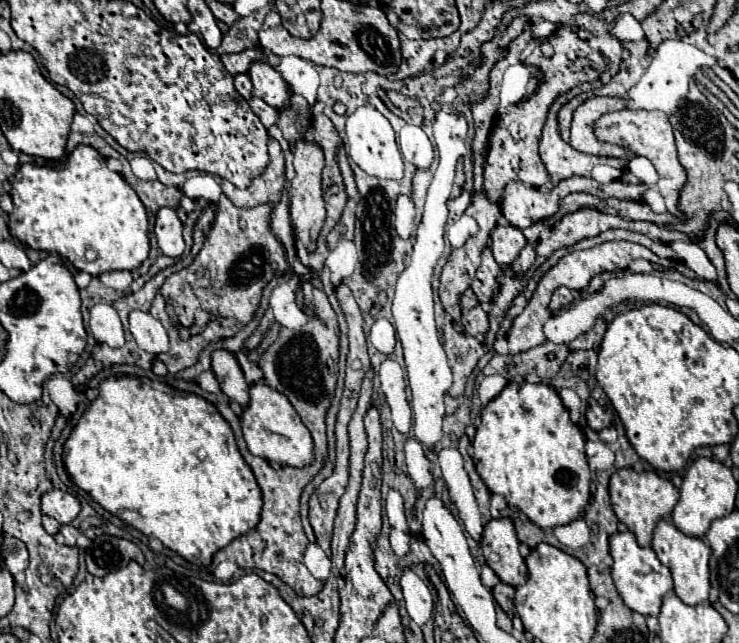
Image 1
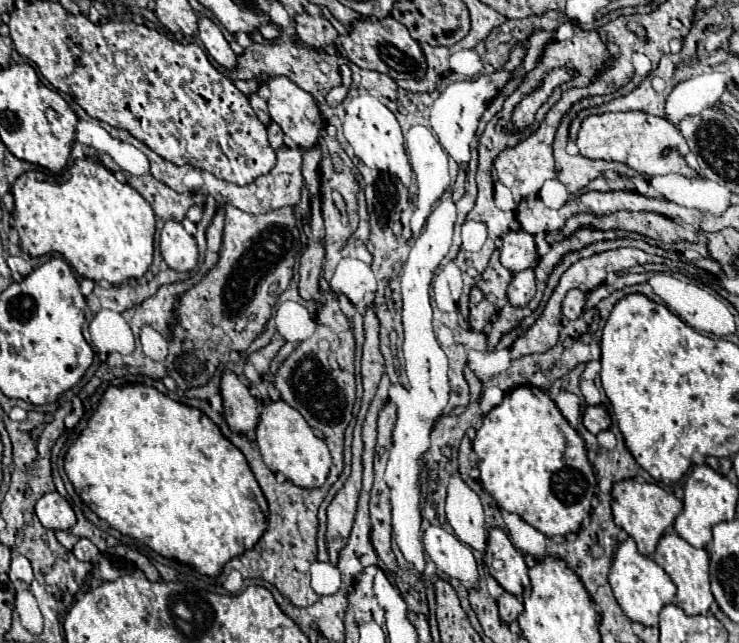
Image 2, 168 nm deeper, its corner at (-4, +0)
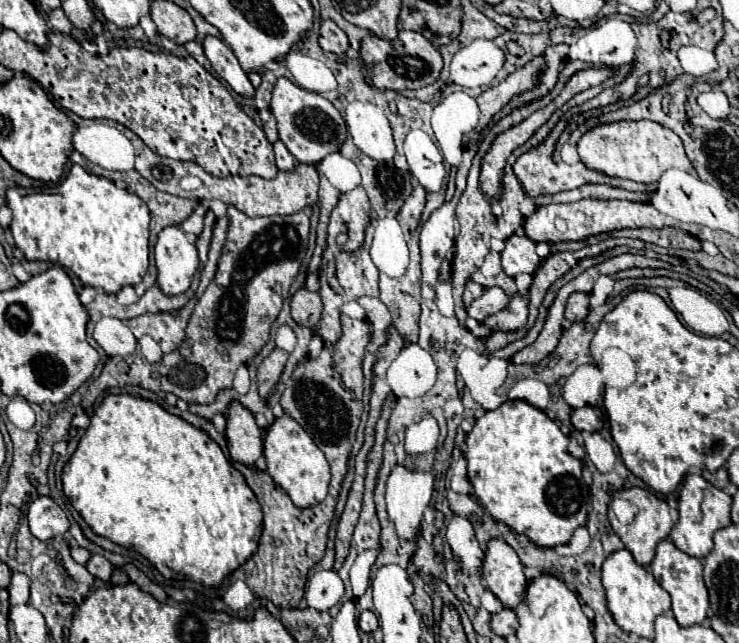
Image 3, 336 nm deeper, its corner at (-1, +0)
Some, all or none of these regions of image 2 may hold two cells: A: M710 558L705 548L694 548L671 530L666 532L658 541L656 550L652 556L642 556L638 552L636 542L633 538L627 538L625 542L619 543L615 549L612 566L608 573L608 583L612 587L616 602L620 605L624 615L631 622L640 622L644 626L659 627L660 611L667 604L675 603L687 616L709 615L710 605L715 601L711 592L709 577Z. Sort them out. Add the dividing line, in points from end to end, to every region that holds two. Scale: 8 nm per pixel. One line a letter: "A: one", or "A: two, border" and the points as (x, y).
A: two, border (649, 556), (675, 586), (675, 602)

